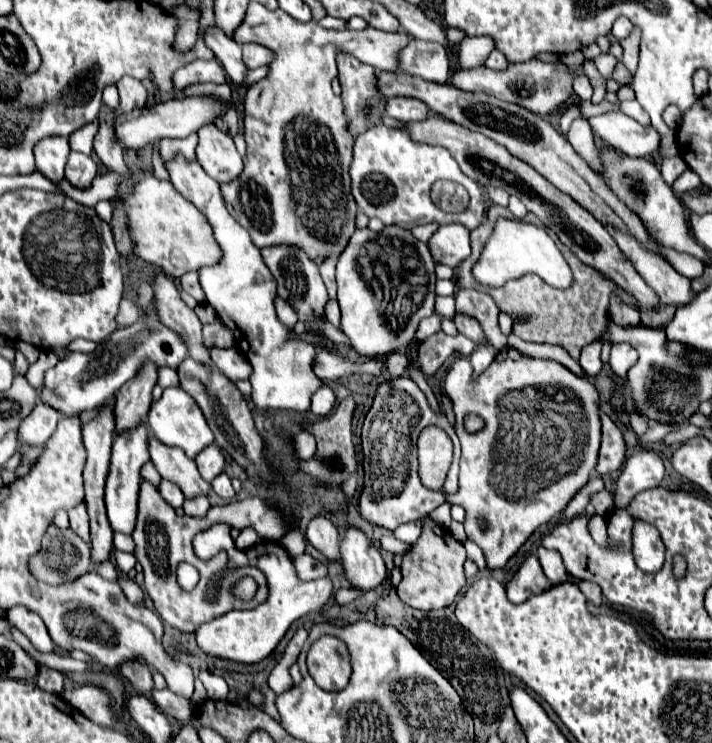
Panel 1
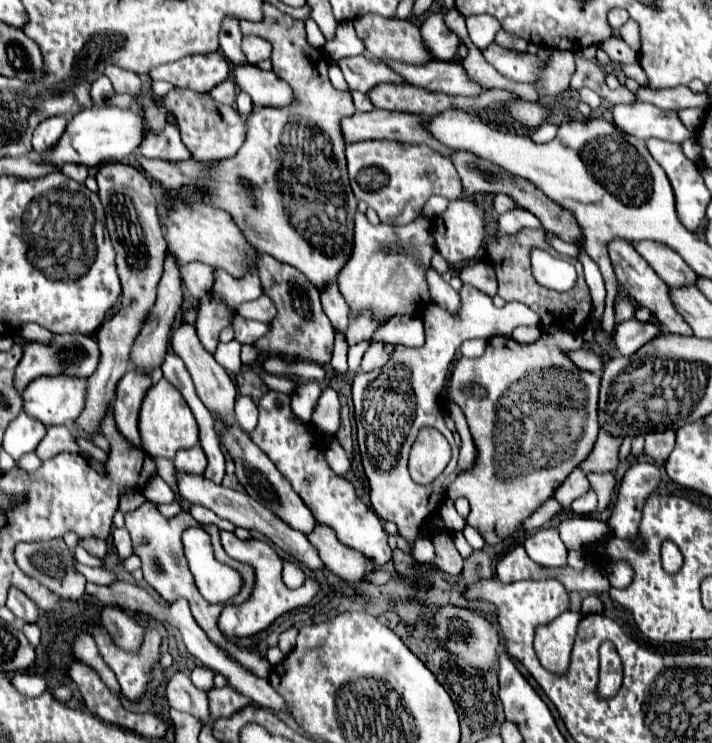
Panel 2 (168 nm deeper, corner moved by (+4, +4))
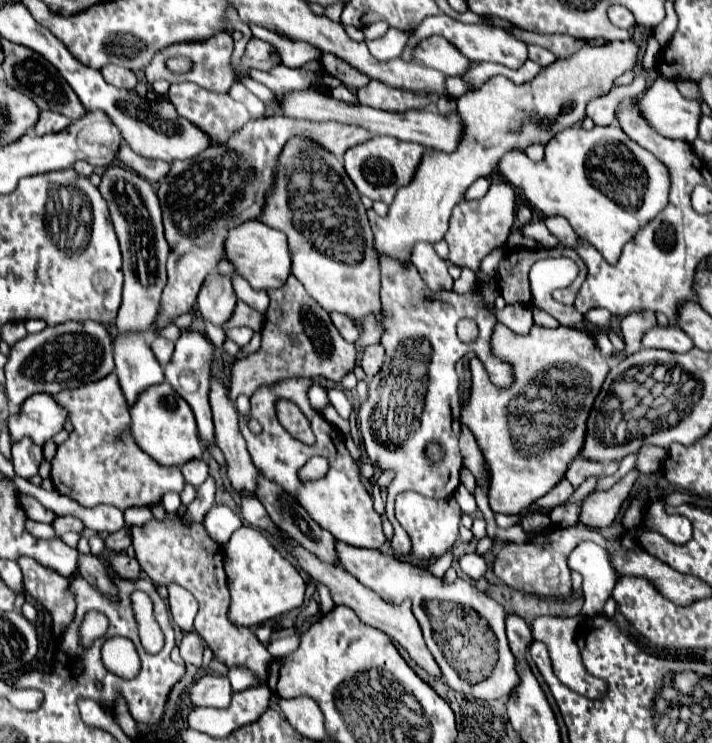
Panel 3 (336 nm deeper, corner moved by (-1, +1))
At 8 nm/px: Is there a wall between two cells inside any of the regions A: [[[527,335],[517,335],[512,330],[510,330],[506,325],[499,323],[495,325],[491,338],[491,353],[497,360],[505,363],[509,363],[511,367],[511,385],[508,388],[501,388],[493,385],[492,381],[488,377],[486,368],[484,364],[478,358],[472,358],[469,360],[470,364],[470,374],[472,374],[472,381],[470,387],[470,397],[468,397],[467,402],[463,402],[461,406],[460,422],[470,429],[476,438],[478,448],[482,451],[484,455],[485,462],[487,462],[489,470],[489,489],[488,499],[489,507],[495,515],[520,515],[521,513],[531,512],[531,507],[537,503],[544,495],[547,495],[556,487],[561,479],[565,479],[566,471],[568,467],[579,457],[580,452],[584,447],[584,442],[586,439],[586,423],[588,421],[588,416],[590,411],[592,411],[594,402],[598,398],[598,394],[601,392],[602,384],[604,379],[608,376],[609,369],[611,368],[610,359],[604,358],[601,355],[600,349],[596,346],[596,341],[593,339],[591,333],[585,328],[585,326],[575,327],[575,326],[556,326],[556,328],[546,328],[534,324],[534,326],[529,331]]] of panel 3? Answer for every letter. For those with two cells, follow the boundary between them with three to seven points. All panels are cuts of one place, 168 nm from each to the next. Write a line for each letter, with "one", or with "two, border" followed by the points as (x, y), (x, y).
A: one

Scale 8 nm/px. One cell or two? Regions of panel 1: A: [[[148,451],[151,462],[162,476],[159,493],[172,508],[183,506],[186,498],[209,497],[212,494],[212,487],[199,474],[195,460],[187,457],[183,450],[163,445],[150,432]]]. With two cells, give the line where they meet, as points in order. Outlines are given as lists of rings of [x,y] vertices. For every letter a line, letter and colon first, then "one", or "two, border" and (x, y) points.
A: two, border (162, 479), (172, 481), (186, 497)

